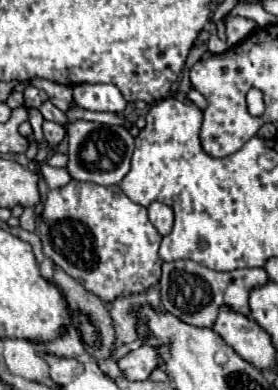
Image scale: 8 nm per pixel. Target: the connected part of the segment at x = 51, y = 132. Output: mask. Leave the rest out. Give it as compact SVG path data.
M43 121L43 135L45 135L49 149L53 151L63 141L63 127L53 121Z

